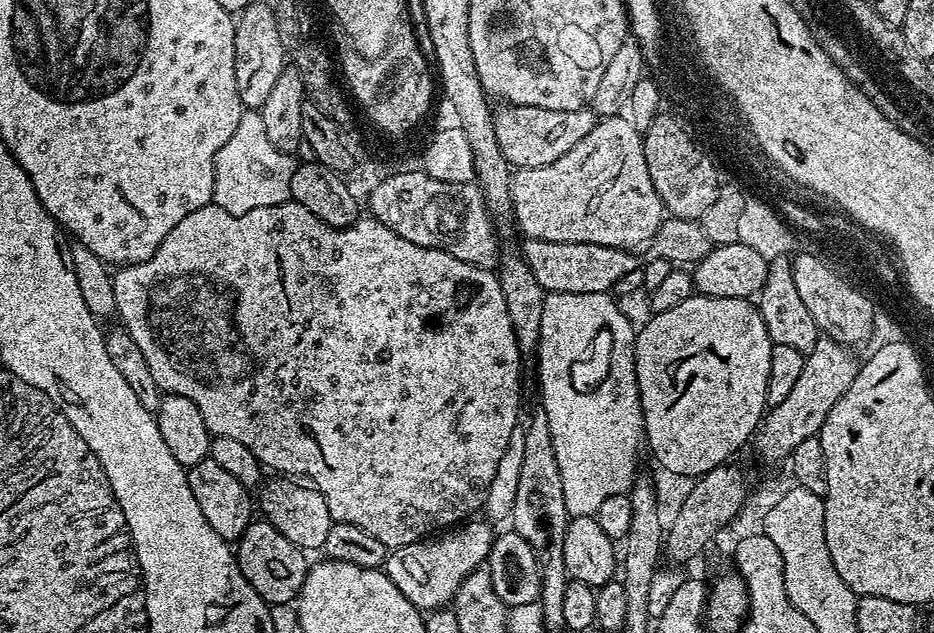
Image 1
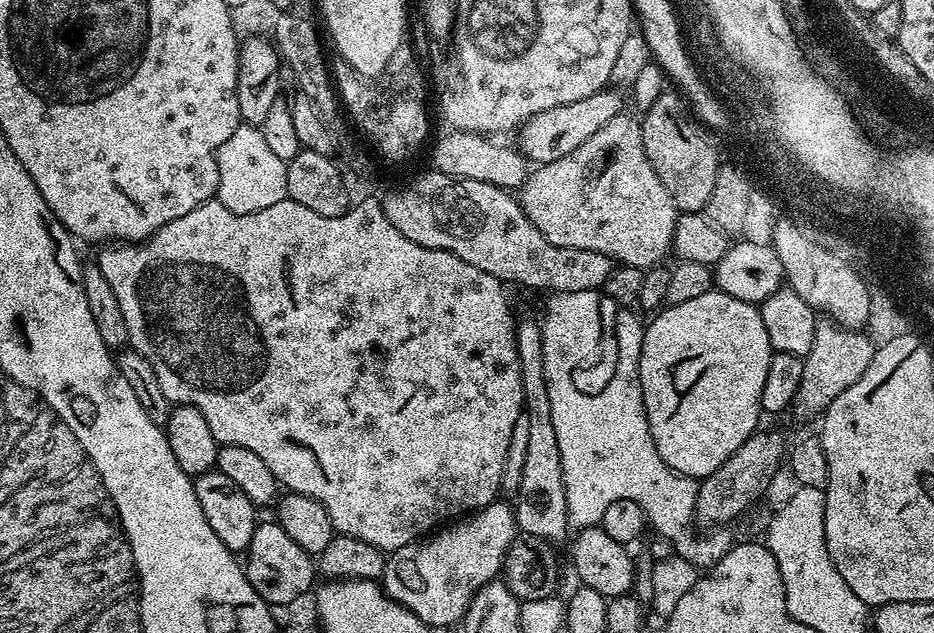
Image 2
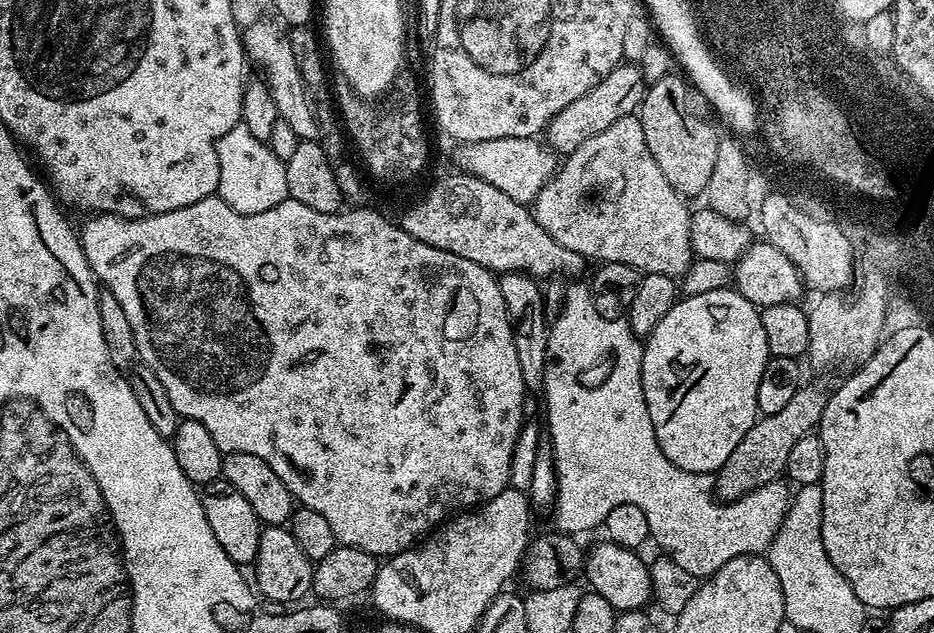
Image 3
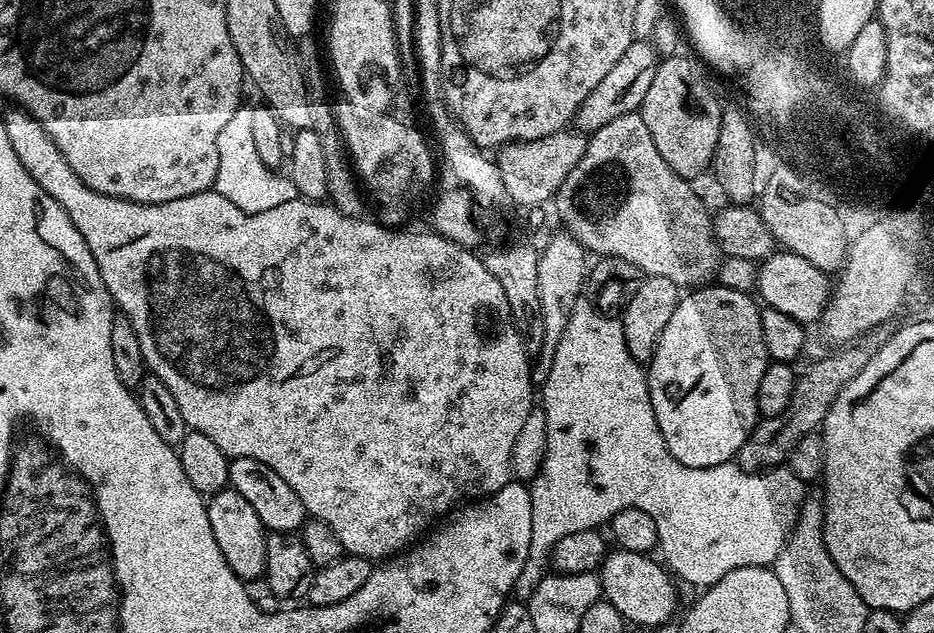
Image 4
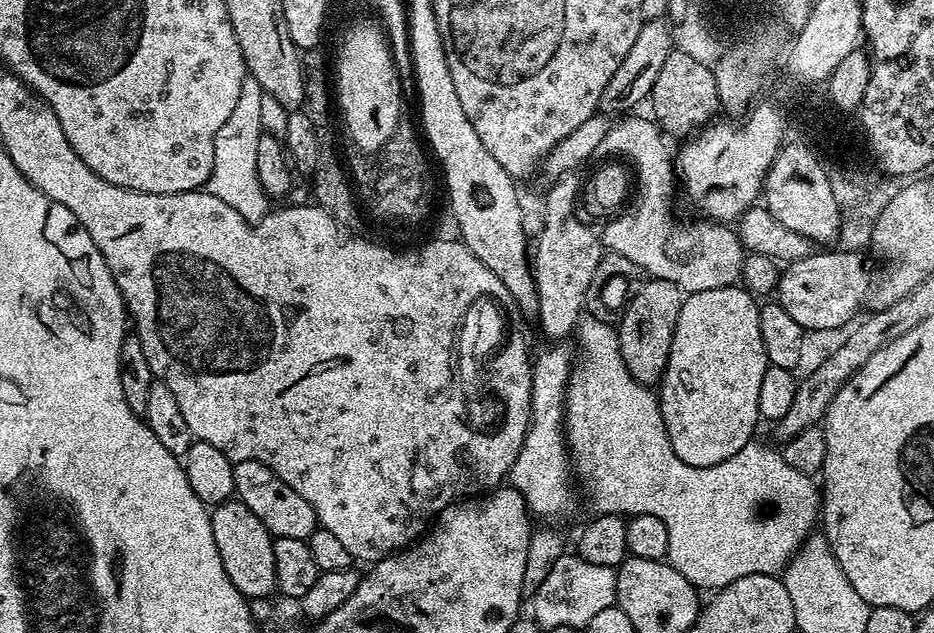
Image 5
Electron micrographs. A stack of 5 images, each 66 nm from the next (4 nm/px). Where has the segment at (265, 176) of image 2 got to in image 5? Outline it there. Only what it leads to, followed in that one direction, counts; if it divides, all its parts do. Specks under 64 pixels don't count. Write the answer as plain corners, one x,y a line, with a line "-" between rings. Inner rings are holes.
245,78
242,82
242,94
238,94
238,102
234,105
234,110
230,110
230,118
222,122
222,130
218,130
214,138
214,170
206,185
207,192
214,194
214,198
222,198
226,206
238,210
238,214
242,214
242,218
246,218
250,224
257,224
270,211
270,198
262,190
262,182
258,182
258,138
262,134
260,123
264,120
264,103
266,97
258,82

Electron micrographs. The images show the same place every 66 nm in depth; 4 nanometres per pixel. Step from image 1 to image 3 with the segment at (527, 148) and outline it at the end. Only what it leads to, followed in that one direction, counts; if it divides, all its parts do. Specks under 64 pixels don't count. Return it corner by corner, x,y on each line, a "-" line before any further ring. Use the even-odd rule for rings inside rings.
622,62
614,71
606,74
606,78
598,82
594,90
586,90
582,98
574,98
566,110
551,120
544,132
547,145
560,154
572,152
618,119
633,115
643,102
645,91
646,81
639,67
632,62

